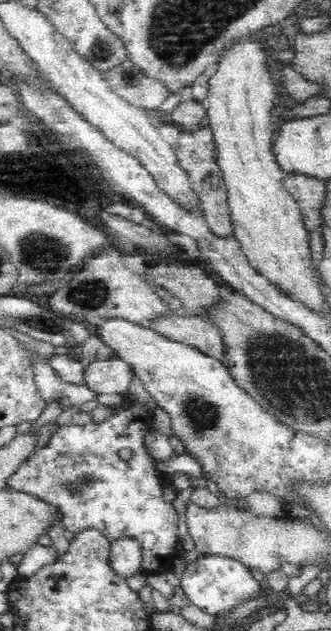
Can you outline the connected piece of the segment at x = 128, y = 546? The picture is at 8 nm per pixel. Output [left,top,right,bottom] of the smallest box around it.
[110,536,143,577]

